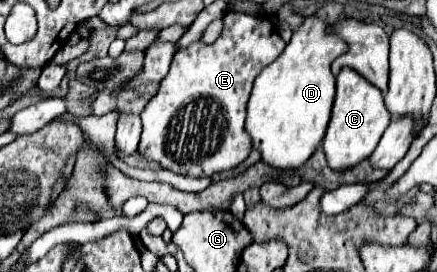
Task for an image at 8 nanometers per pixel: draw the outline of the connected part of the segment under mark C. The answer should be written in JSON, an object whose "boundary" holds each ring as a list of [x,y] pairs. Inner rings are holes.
{"boundary":[[[341,68],[337,76],[337,96],[331,110],[331,120],[323,138],[323,148],[329,166],[333,170],[345,170],[369,158],[371,152],[377,148],[389,122],[391,114],[385,108],[381,90],[373,88],[373,84],[369,84],[363,76],[359,76],[351,68]]]}

